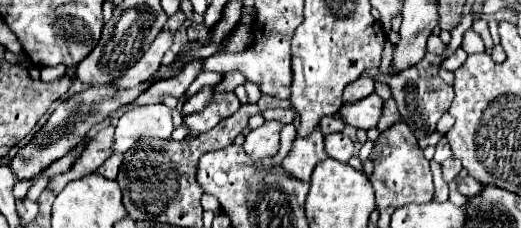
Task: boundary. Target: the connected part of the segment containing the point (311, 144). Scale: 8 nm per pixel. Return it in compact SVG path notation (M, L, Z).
M316 129L310 139L294 139L292 155L282 161L284 173L298 181L310 181L314 167L328 155L324 151L324 135Z

